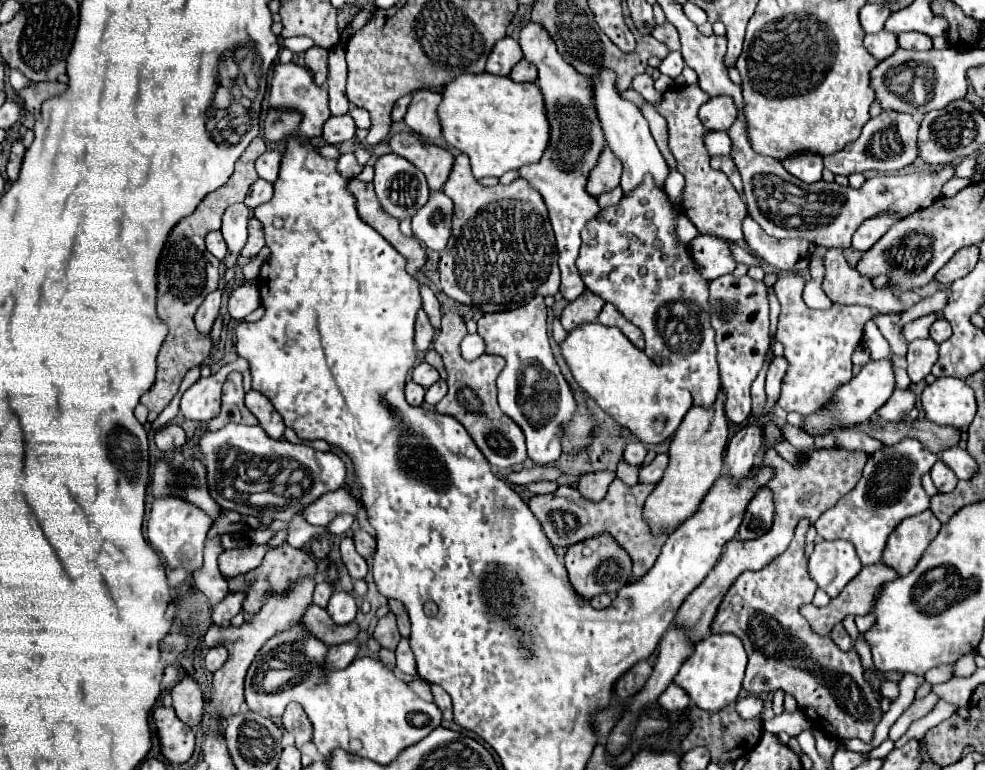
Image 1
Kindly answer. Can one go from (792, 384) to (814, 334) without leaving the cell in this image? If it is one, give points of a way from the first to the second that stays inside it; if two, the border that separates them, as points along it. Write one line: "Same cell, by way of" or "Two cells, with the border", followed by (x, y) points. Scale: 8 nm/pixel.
Same cell, by way of (802, 359)

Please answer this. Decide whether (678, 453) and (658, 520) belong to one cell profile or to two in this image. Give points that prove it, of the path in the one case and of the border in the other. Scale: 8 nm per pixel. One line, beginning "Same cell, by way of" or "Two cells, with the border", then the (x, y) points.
Same cell, by way of (671, 488)

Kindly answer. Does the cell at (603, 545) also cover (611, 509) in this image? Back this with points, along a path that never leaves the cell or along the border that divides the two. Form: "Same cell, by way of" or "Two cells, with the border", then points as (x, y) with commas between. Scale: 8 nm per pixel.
Two cells, with the border (568, 548), (575, 545), (575, 543), (586, 541), (599, 535), (609, 534), (615, 539), (617, 545), (622, 547), (631, 557), (632, 571), (630, 582)

